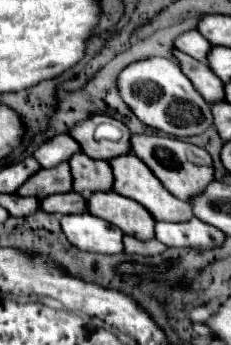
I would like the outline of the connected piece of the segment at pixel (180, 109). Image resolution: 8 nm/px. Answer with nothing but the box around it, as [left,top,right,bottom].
[118,58,214,136]

